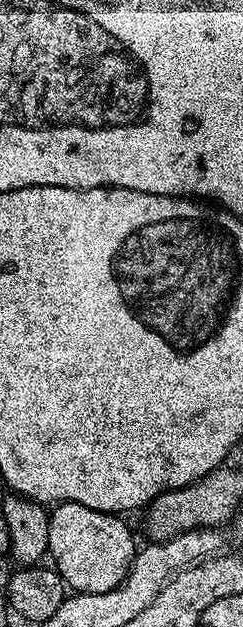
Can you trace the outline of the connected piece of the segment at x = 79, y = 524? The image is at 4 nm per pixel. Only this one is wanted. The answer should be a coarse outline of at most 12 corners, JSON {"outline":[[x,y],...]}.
{"outline":[[59,503],[48,558],[66,588],[115,589],[138,544],[117,513]]}

